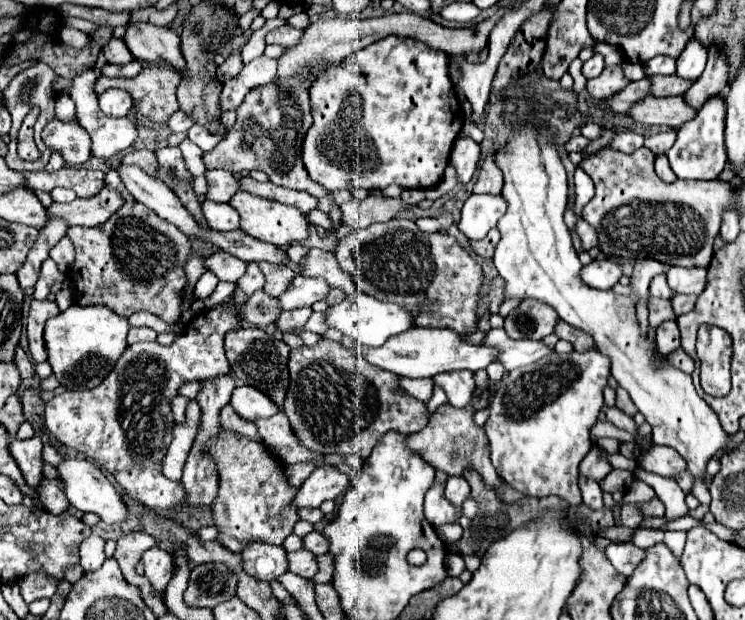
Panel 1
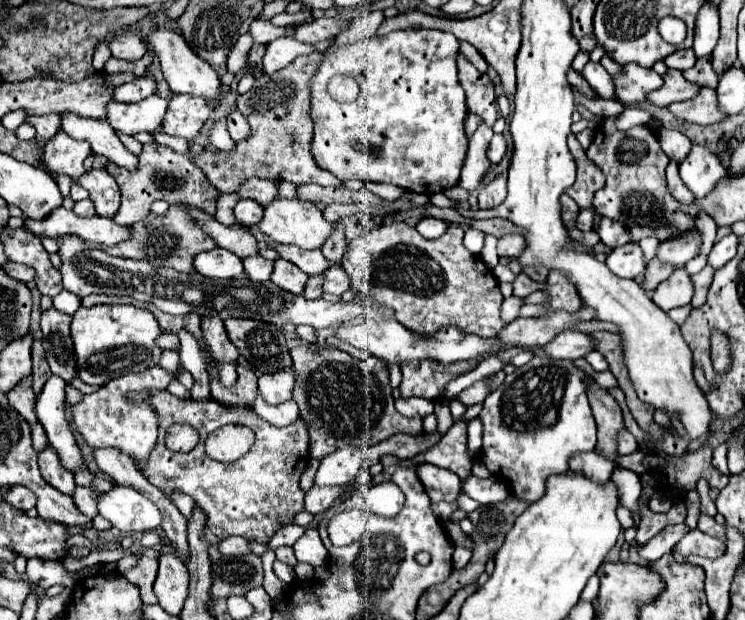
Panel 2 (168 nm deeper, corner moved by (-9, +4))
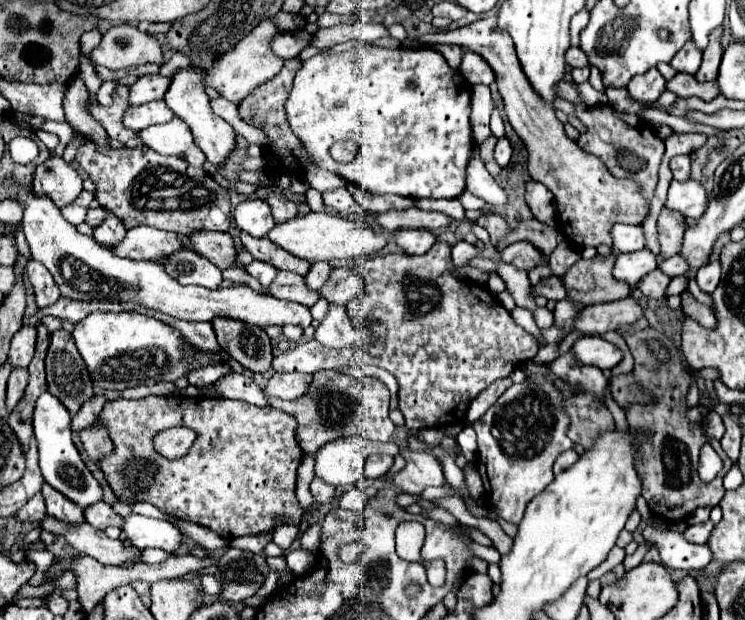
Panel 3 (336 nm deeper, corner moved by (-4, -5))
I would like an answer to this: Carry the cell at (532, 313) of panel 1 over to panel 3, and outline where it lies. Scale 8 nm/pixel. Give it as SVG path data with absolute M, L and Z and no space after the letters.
M614 254L608 258L596 256L592 260L578 260L560 278L566 288L566 300L592 306L612 300L622 300L630 296L630 286L612 278L610 270L614 266Z

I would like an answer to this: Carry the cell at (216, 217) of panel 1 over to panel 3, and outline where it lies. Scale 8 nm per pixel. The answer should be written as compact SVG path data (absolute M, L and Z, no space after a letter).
M244 200L234 210L234 222L242 232L252 234L254 238L266 236L266 232L276 224L270 208L264 200Z

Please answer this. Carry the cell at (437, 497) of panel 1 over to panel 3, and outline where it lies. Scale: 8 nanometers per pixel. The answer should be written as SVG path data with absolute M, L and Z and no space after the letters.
M396 428L396 444L400 454L406 458L406 466L396 474L386 474L384 478L394 482L400 492L406 494L422 494L428 486L444 486L444 474L438 460L424 452L410 452L408 450L410 434L404 428Z

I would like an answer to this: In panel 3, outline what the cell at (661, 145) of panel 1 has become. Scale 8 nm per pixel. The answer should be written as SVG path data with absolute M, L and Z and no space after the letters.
M686 154L674 156L670 160L670 170L676 180L686 180L690 176L690 156L686 156Z

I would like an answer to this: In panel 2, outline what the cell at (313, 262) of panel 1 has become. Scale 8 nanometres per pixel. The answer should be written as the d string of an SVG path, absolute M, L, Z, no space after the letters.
M275 245L273 249L277 251L277 255L281 259L287 259L287 261L295 263L307 275L323 273L323 271L327 271L331 267L329 261L323 257L323 253L319 249L315 249L315 251L303 251L303 249L293 247L293 245Z

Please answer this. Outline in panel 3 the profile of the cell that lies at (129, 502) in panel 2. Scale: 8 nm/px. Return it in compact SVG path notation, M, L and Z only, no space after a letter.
M128 514L122 518L122 536L128 538L138 550L162 548L166 552L174 552L182 542L180 530L170 522L142 514Z

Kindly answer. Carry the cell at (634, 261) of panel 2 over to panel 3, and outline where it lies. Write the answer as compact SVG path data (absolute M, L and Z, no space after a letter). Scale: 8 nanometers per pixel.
M638 250L630 254L618 254L612 268L612 276L616 280L626 282L634 290L650 270L656 270L656 256L650 250Z

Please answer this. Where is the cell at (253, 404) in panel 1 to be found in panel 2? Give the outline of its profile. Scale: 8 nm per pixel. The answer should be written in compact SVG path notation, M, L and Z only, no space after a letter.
M293 367L263 375L259 379L259 391L261 391L263 399L271 405L287 401L291 397L293 385L295 385L295 369Z

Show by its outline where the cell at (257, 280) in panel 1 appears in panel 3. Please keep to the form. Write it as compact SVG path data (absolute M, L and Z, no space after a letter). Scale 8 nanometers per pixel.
M252 260L246 266L246 270L250 272L250 276L254 276L262 284L262 288L268 288L272 284L272 280L276 278L276 272L278 272L274 266L268 266L266 262L258 262L258 260Z

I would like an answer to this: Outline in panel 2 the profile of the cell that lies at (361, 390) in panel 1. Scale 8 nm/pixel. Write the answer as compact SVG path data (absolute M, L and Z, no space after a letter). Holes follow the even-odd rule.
M301 345L291 349L293 367L297 371L297 383L293 387L293 399L299 405L301 419L309 429L309 455L323 459L327 453L343 447L367 447L385 441L397 433L417 437L423 433L421 417L403 417L393 407L393 395L389 387L389 371L381 359L357 361L339 349L321 349L317 345ZM375 387L375 403L373 403ZM375 415L375 421L373 421ZM369 417L369 421L359 421Z

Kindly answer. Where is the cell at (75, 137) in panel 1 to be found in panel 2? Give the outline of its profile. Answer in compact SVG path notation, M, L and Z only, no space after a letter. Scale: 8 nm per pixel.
M57 131L57 135L45 145L43 169L51 175L67 175L75 181L85 173L83 161L89 153L89 145L83 145L83 141L75 141L67 137L67 133Z

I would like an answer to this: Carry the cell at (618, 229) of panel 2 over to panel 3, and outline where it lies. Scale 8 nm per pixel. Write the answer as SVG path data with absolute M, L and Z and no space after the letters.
M614 224L612 230L610 230L610 236L612 236L614 254L636 252L636 250L644 248L644 230L642 230L642 226Z

